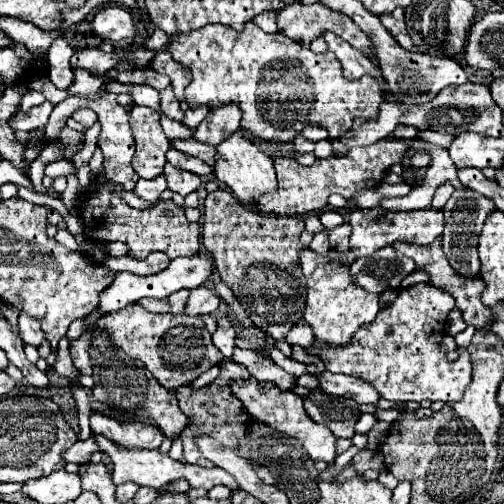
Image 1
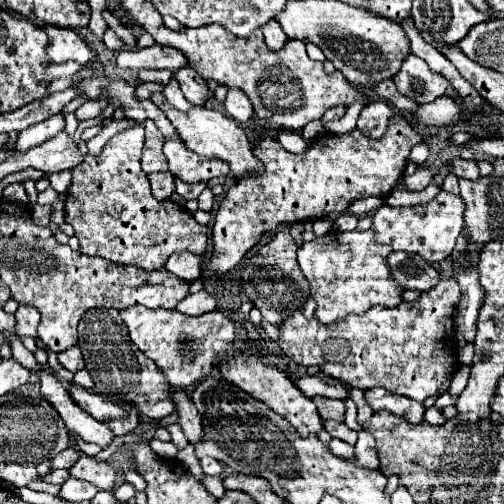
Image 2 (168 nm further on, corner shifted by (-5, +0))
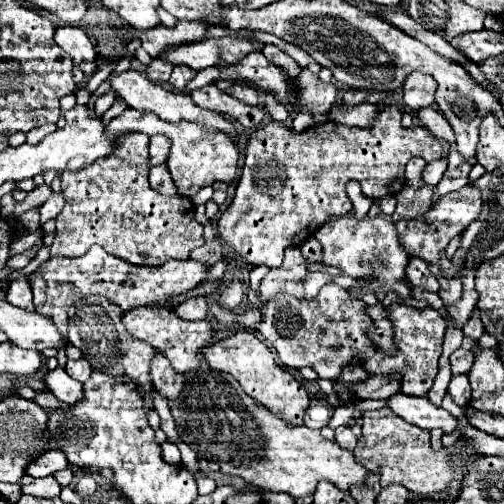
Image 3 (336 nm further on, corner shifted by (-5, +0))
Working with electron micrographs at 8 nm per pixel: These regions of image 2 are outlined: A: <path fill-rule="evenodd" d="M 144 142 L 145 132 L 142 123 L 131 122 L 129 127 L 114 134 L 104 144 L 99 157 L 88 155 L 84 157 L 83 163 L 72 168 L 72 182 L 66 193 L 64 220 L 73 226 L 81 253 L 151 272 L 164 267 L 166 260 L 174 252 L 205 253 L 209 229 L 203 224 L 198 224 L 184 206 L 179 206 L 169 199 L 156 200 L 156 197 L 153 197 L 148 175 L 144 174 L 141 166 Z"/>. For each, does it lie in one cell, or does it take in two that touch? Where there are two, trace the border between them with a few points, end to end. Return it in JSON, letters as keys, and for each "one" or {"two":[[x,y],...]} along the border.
{"A":"one"}

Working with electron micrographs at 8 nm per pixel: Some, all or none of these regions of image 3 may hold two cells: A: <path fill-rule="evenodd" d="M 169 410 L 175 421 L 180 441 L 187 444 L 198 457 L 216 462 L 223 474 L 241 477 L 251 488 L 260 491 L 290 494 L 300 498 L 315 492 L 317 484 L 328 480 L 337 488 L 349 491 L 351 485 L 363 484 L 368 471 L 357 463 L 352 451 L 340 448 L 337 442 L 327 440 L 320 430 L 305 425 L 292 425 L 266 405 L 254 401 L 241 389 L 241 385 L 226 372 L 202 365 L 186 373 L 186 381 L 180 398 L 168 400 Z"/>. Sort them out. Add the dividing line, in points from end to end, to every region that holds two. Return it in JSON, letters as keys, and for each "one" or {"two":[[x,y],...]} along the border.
{"A":"one"}

